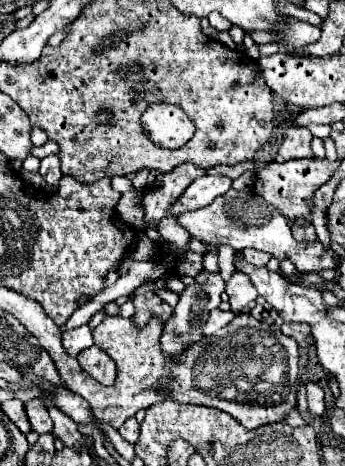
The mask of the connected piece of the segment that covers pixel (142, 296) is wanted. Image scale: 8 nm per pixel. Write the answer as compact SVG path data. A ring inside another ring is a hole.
M156 281L152 285L144 285L134 293L134 307L136 307L136 315L132 317L132 321L142 327L148 321L148 315L160 315L160 319L168 319L168 315L172 315L170 305L162 303L152 291L156 287L164 287L162 281Z

